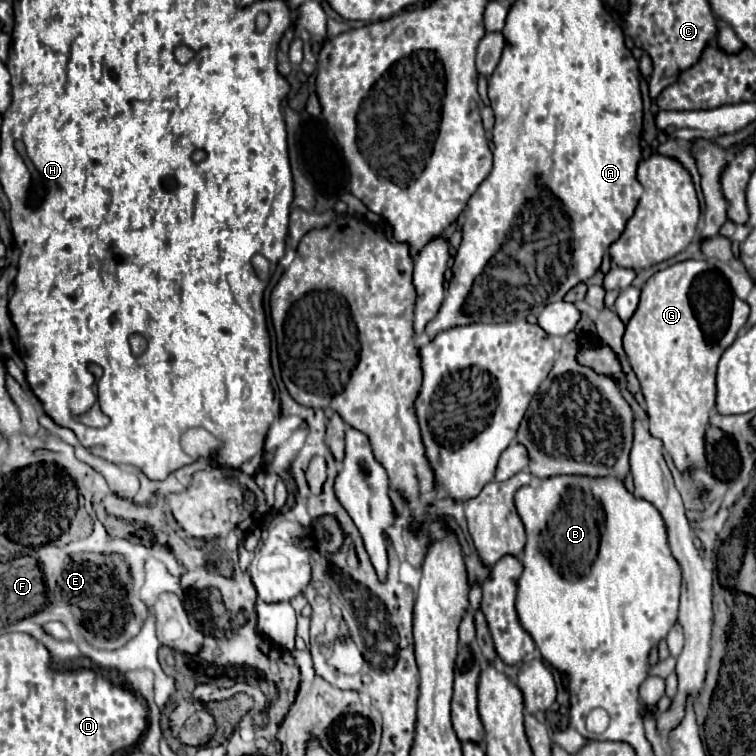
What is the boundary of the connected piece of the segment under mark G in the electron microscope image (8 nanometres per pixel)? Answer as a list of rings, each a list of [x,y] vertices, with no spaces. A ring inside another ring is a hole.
[[[685,260],[653,274],[641,290],[641,302],[635,316],[629,320],[623,336],[623,350],[633,372],[639,378],[641,392],[647,402],[649,432],[663,442],[681,474],[693,474],[707,468],[705,430],[709,412],[715,408],[715,374],[723,352],[735,342],[739,328],[749,318],[747,302],[741,302],[731,292],[723,274],[705,260]]]

